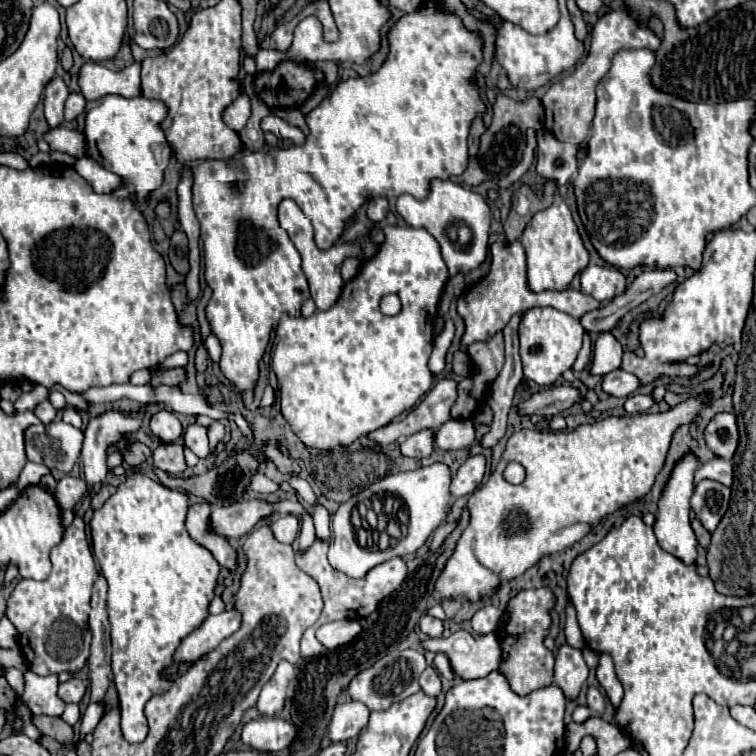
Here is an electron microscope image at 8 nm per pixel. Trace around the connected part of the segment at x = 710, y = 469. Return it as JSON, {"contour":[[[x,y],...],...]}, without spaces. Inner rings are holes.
{"contour":[[[712,458],[710,462],[702,464],[694,474],[694,486],[704,479],[716,480],[724,486],[732,486],[732,462],[724,458]]]}

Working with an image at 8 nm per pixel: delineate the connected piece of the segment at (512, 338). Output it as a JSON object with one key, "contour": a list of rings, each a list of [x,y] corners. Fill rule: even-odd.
{"contour":[[[516,314],[508,322],[508,326],[502,330],[504,342],[506,342],[506,362],[488,392],[488,406],[494,412],[494,420],[490,424],[490,432],[480,440],[482,448],[496,446],[498,440],[504,436],[508,414],[510,414],[510,408],[514,406],[514,394],[516,394],[516,388],[524,376],[520,354],[518,354],[518,350],[520,350],[520,342],[518,342],[520,320],[522,320],[522,314]]]}

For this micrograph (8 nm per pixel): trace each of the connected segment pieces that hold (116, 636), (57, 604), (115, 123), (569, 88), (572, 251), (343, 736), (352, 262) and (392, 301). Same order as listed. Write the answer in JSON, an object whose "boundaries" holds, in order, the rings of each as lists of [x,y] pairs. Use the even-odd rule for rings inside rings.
{"boundaries":[[[[142,472],[126,476],[118,490],[104,502],[102,508],[94,510],[90,520],[92,552],[98,558],[102,574],[108,582],[108,616],[112,626],[112,674],[118,690],[120,704],[120,728],[122,736],[130,744],[138,744],[148,736],[148,720],[144,714],[146,702],[170,690],[174,680],[182,676],[192,662],[184,662],[172,676],[164,672],[174,666],[174,652],[180,642],[194,632],[206,618],[208,606],[214,598],[214,590],[220,576],[220,566],[208,550],[196,544],[184,526],[190,498],[186,492],[170,490],[160,482],[150,480]]],[[[74,518],[72,526],[64,530],[62,542],[52,548],[52,576],[50,580],[20,580],[8,598],[8,618],[16,626],[18,646],[22,648],[28,666],[40,676],[78,672],[84,668],[90,654],[90,596],[96,578],[96,564],[86,542],[84,520]]],[[[106,96],[86,116],[84,134],[86,134],[88,156],[94,158],[96,154],[96,160],[102,166],[122,176],[124,182],[132,182],[138,200],[142,200],[148,192],[160,188],[162,174],[172,158],[172,148],[166,144],[166,136],[160,128],[166,114],[168,114],[168,108],[162,100],[148,100],[144,96],[134,96],[134,98]],[[152,144],[164,144],[160,152],[160,160],[156,160]]],[[[626,8],[606,12],[592,28],[592,44],[586,60],[564,80],[550,86],[550,90],[542,98],[542,106],[546,112],[544,126],[546,130],[560,142],[572,142],[580,144],[590,136],[590,124],[594,118],[594,106],[596,106],[596,84],[600,78],[608,72],[610,62],[614,54],[620,48],[646,48],[656,52],[660,46],[660,40],[650,28],[642,28],[638,20],[634,20]]],[[[560,200],[552,202],[546,210],[540,210],[532,216],[520,242],[524,244],[528,258],[528,288],[532,292],[566,290],[572,278],[588,266],[588,252],[580,240],[570,208]]],[[[344,702],[338,704],[332,716],[332,722],[328,726],[328,738],[330,742],[346,742],[348,738],[354,738],[360,734],[360,730],[368,724],[370,710],[362,706],[362,702]]],[[[346,258],[344,262],[342,262],[342,268],[340,268],[340,272],[342,272],[342,278],[348,282],[350,278],[354,278],[354,274],[358,272],[358,264],[356,264],[356,258]]],[[[390,294],[390,296],[386,296],[386,298],[382,300],[382,312],[384,312],[384,314],[388,314],[388,316],[394,316],[394,314],[398,314],[398,310],[400,310],[398,296]]]]}

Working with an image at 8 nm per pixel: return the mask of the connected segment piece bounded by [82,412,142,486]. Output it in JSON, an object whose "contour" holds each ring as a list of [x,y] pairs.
{"contour":[[[106,412],[88,422],[88,428],[84,432],[82,462],[84,462],[84,478],[90,486],[98,486],[106,480],[108,474],[106,450],[114,442],[126,440],[128,432],[136,432],[140,424],[142,424],[142,414],[124,416],[120,412]]]}

